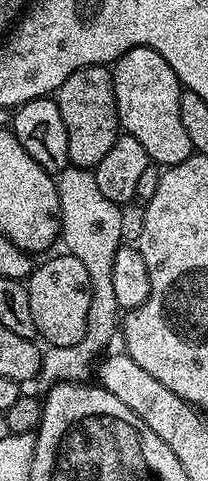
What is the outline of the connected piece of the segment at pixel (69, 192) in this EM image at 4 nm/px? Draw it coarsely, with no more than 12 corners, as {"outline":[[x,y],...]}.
{"outline":[[94,170],[57,182],[61,243],[85,265],[89,321],[75,347],[48,346],[38,378],[90,380],[121,315],[113,257],[120,204]]}

